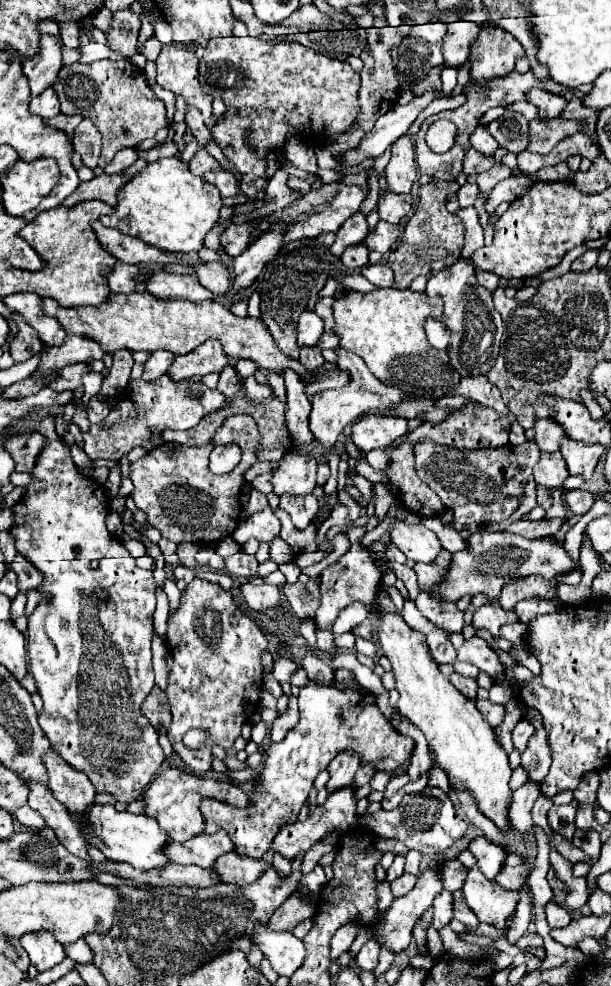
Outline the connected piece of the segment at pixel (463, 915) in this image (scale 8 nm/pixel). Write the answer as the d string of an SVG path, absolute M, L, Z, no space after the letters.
M461 891L453 893L453 917L459 919L461 923L465 923L467 927L477 927L479 925L477 915L473 915L473 911L467 907Z

